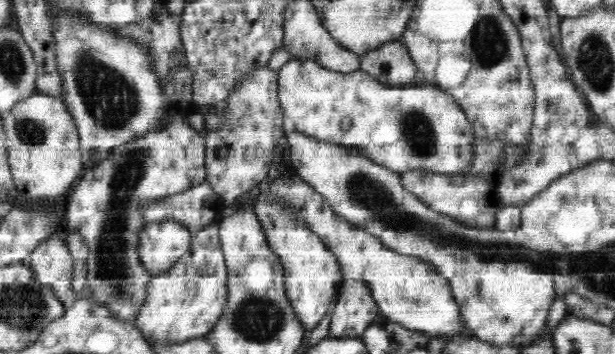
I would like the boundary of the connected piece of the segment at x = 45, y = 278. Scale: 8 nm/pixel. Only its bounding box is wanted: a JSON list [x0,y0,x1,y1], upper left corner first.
[29,235,74,301]

